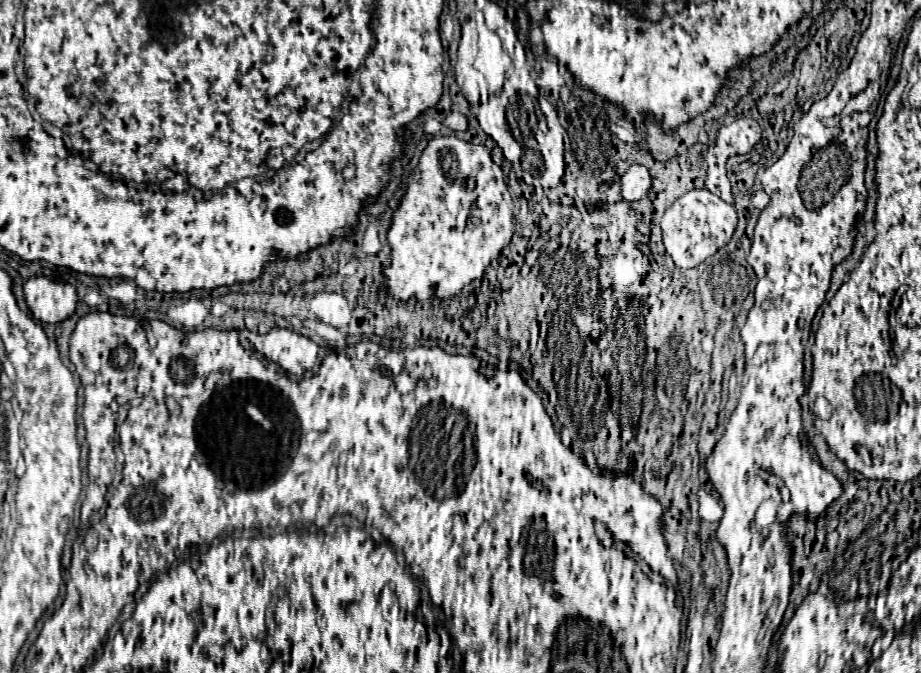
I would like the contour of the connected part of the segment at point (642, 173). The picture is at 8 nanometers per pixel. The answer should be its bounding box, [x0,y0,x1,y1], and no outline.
[622,164,652,202]

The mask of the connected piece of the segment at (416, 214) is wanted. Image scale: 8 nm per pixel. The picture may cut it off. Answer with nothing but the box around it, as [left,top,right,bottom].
[384,136,514,300]

